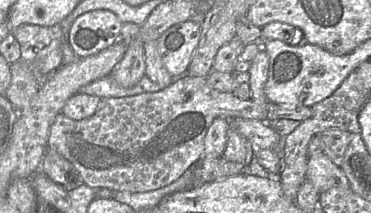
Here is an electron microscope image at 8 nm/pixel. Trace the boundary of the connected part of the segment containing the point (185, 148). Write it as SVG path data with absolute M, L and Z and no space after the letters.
M185 75L175 78L171 85L157 92L101 99L96 112L82 120L73 120L60 112L50 126L48 148L70 161L79 172L83 182L89 187L131 193L148 192L174 182L202 159L205 135L216 118L257 119L262 122L293 119L301 122L311 115L312 110L308 106L242 100L232 92L215 90L208 84L207 77Z

